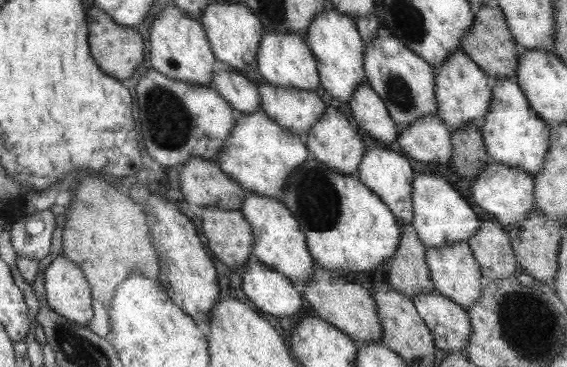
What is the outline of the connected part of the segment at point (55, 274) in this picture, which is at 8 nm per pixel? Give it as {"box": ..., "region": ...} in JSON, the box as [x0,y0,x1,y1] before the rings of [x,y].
{"box":[45,255,94,327],"region":[[[59,255],[45,269],[46,301],[52,309],[57,310],[67,321],[72,321],[78,326],[89,327],[94,309],[92,309],[93,289],[89,278],[76,262],[63,255]]]}

